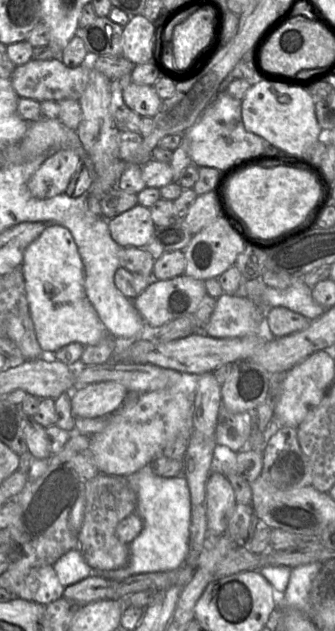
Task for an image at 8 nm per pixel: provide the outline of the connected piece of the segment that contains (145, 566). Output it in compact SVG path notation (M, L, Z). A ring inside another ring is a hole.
M136 472L125 477L137 496L136 512L143 521L143 528L129 545L130 559L127 565L115 570L94 571L108 580L122 581L134 575L165 572L186 563L189 553L191 524L191 496L186 478L161 477L152 472Z

